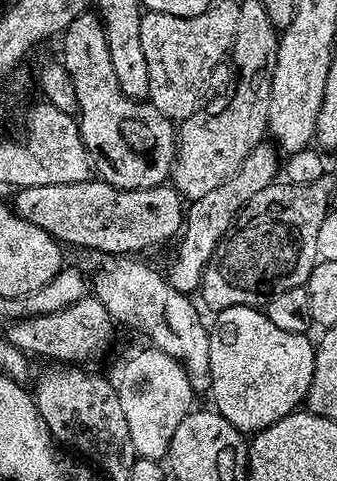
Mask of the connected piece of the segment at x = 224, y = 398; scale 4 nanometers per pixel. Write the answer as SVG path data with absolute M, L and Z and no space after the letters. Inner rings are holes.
M234 306L224 308L222 311L213 315L214 326L209 327L210 332L210 389L209 397L214 397L213 405L219 414L224 416L224 420L228 420L232 425L241 430L243 434L250 436L259 430L268 428L272 424L276 424L276 420L280 420L284 416L295 413L305 403L307 394L310 393L310 385L312 384L312 372L314 371L314 351L316 349L313 341L309 342L307 335L297 334L296 332L284 332L278 328L269 319L266 312L253 306Z

